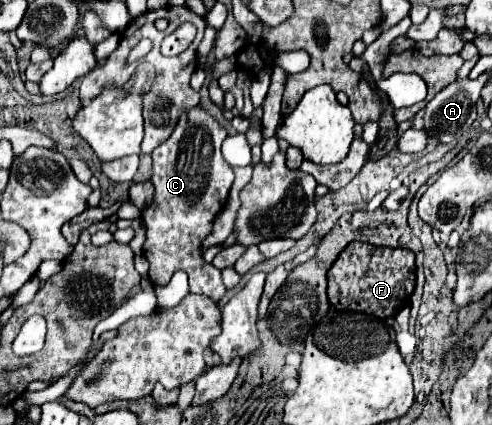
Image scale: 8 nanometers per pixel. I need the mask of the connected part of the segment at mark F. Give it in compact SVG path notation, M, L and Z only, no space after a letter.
M353 241L329 269L327 281L329 303L335 309L361 311L379 319L387 319L409 305L409 297L415 289L415 253L401 247L375 247Z

